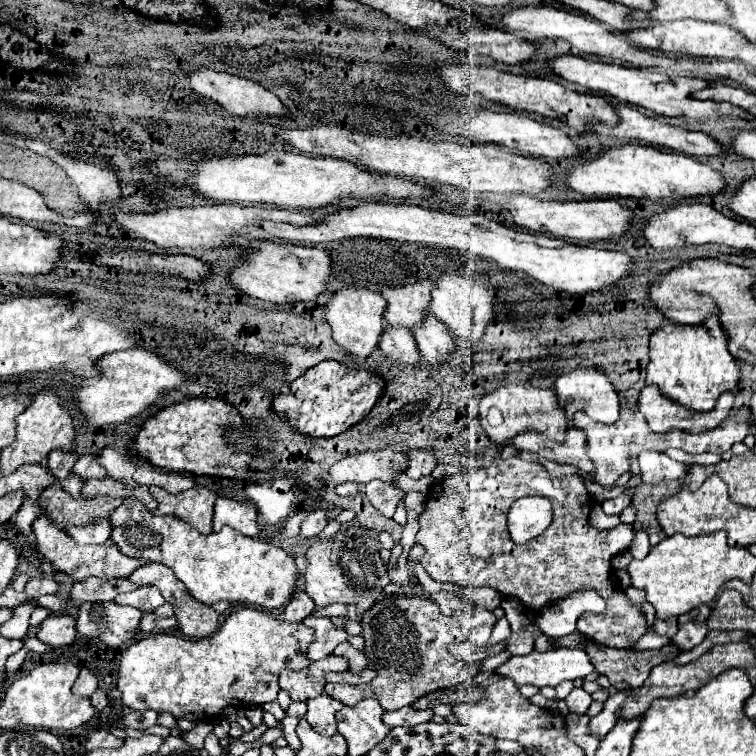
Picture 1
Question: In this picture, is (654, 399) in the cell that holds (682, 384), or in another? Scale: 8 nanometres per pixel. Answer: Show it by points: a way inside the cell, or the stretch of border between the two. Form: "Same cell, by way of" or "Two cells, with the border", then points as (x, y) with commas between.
Two cells, with the border (645, 385), (655, 384), (657, 387), (660, 387), (660, 390), (669, 399), (682, 403), (691, 411), (709, 412), (714, 408)

